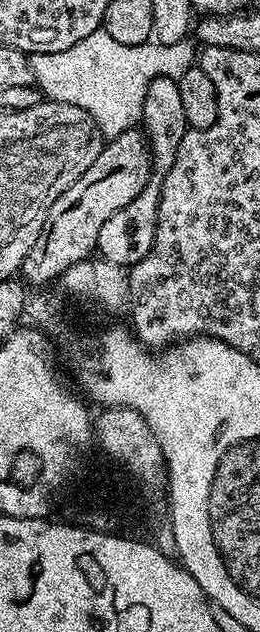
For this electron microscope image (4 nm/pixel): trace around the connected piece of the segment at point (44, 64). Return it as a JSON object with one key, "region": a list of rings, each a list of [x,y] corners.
{"region":[[[100,28],[92,35],[80,39],[80,43],[68,47],[68,51],[31,53],[29,59],[34,85],[40,90],[41,96],[88,111],[88,115],[96,123],[98,130],[102,132],[103,138],[109,139],[124,135],[124,131],[135,128],[141,122],[144,95],[156,78],[172,77],[176,79],[180,75],[184,75],[184,71],[195,68],[196,49],[194,53],[193,44],[195,45],[193,40],[185,39],[182,42],[173,43],[171,46],[162,46],[157,43],[125,45],[116,43],[116,39],[112,39],[112,35],[108,35],[105,29]]]}

